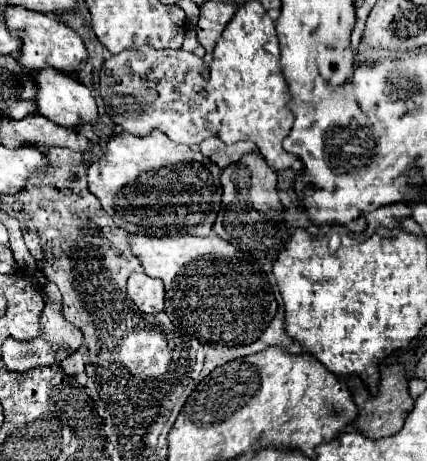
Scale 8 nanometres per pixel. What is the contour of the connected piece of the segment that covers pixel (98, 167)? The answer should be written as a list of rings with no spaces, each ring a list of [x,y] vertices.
[[[158,130],[144,138],[128,132],[114,134],[104,156],[88,168],[88,188],[116,226],[152,238],[210,236],[222,206],[220,168]]]

